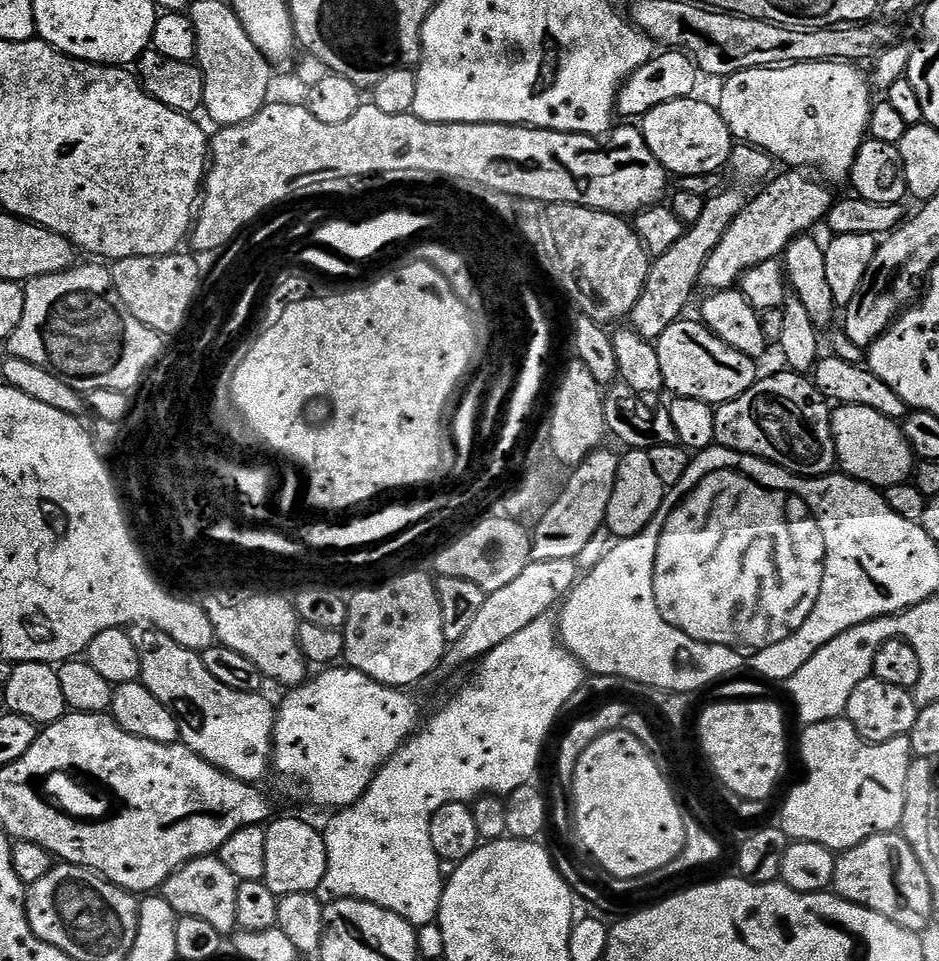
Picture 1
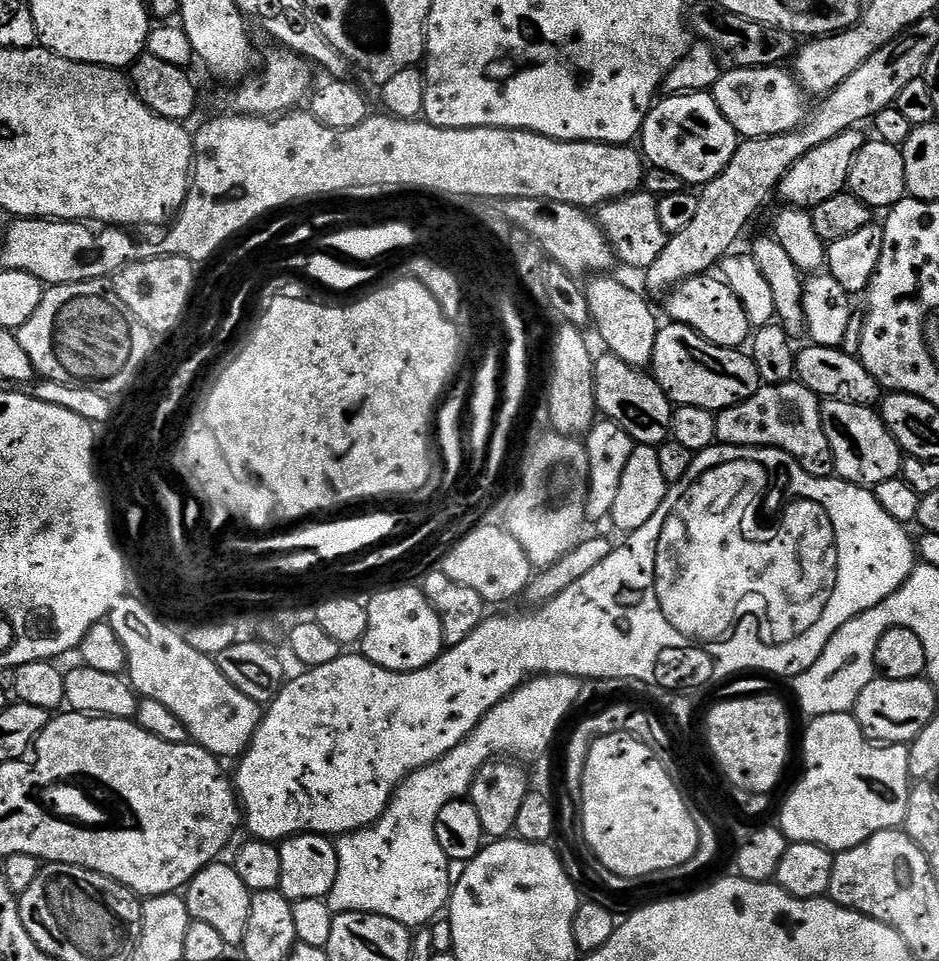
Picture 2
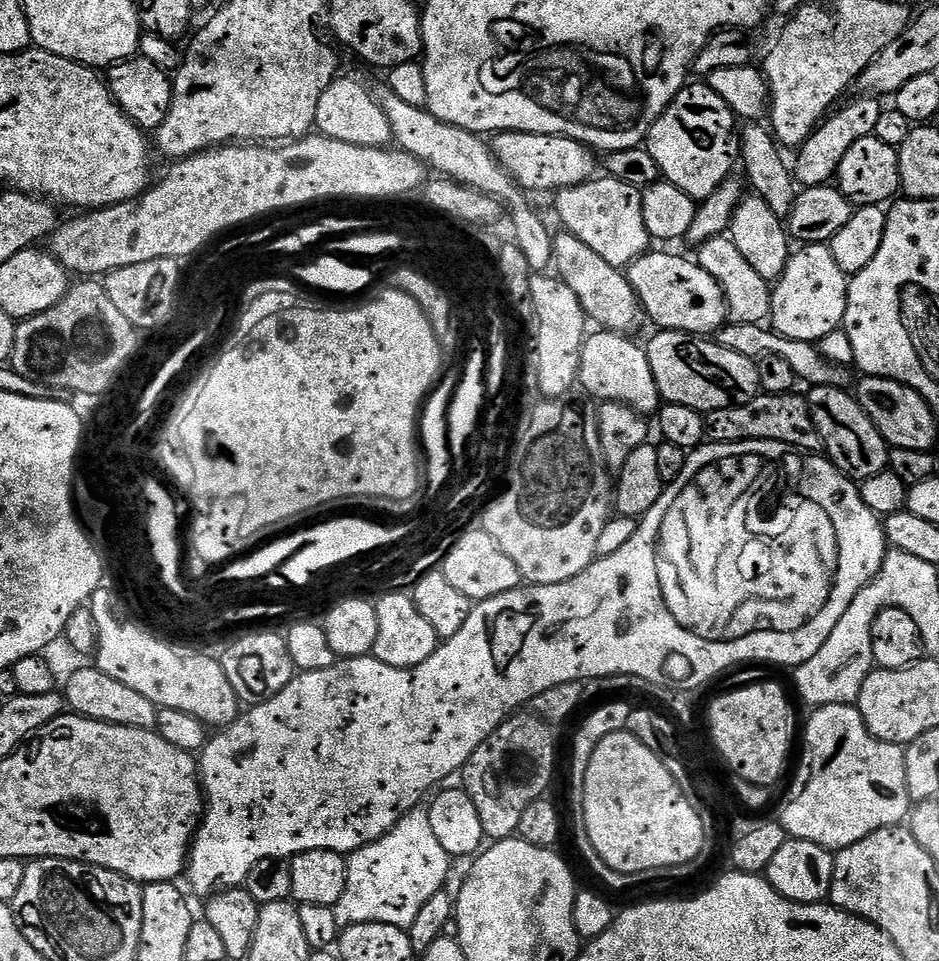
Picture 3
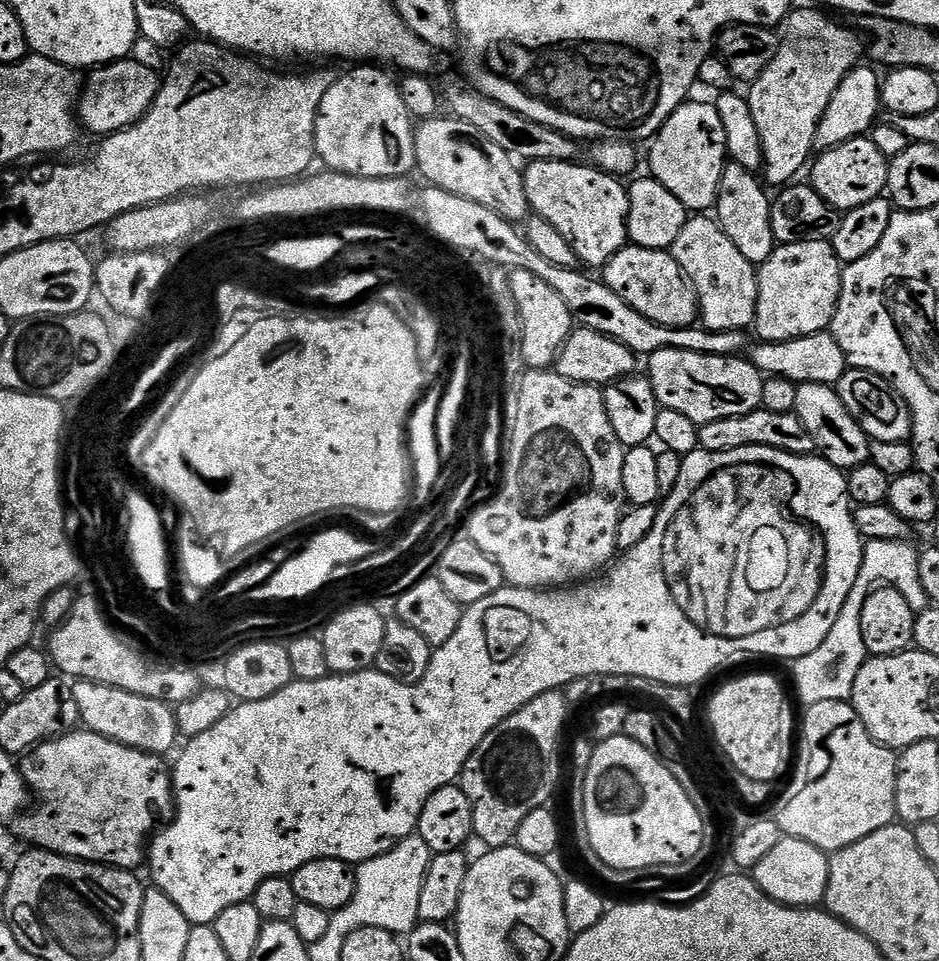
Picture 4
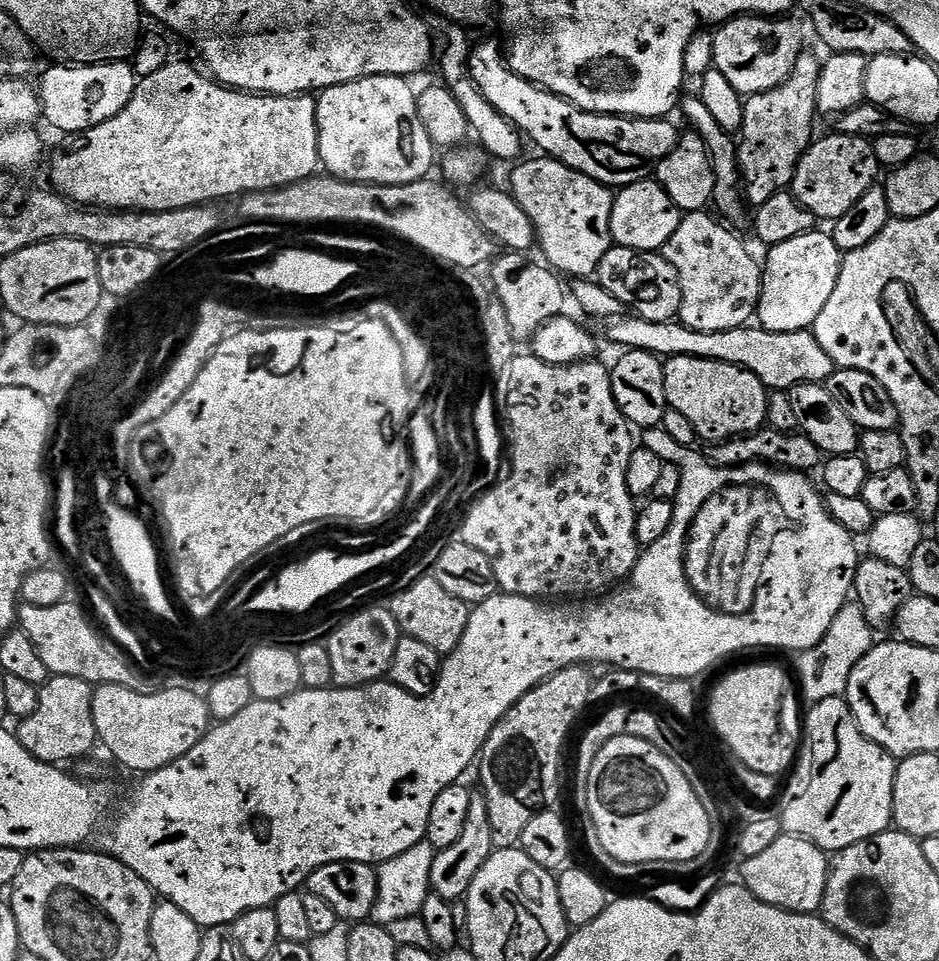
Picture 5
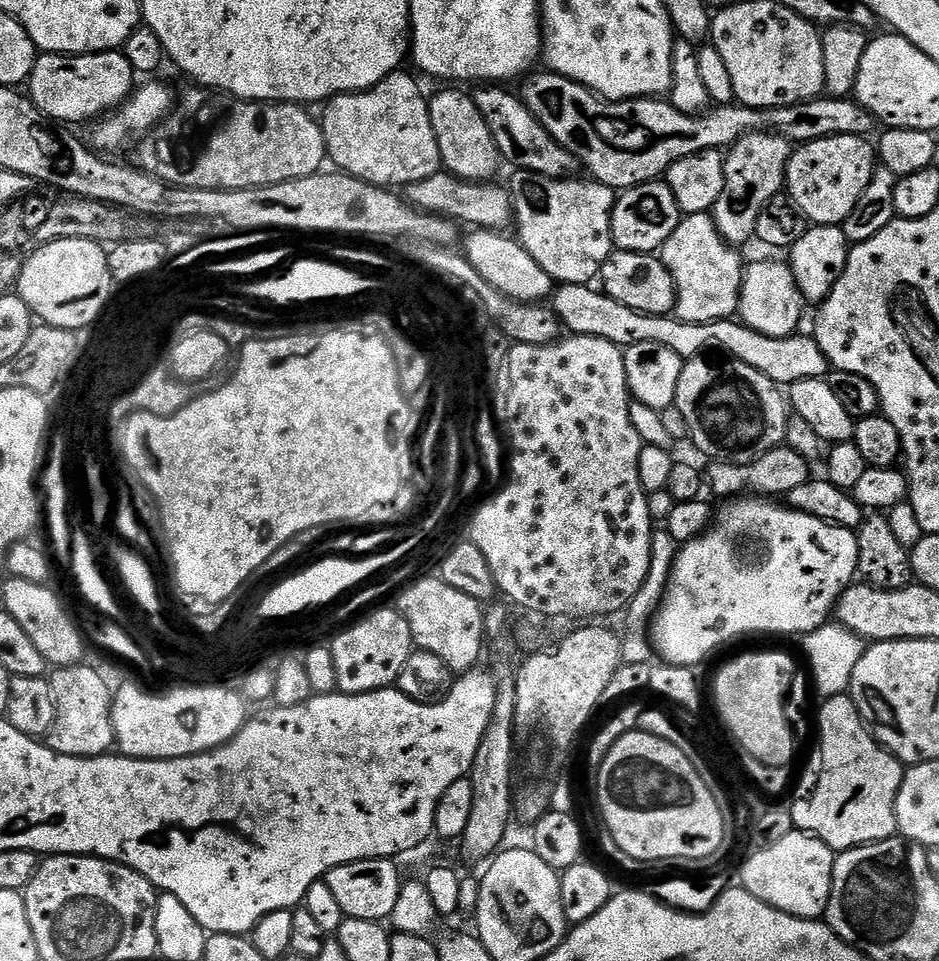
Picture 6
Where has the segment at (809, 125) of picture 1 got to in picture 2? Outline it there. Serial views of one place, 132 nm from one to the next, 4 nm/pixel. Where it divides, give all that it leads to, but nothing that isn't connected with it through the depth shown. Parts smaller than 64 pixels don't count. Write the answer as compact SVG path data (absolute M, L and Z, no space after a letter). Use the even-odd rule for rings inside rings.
M780 66L770 68L737 68L733 67L732 72L725 71L720 81L710 90L716 99L718 110L734 126L734 130L741 137L751 138L753 136L777 136L787 132L795 132L804 123L809 115L810 107L804 99L806 93L796 82L796 77L791 71L783 72L785 69Z

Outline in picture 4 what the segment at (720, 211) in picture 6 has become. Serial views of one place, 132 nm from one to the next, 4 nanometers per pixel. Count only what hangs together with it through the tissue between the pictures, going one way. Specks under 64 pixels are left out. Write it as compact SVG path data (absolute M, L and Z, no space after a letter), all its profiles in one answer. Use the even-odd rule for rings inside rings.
M793 7L784 19L784 33L779 33L780 45L770 66L762 70L757 80L751 81L752 89L746 92L764 151L762 176L769 185L787 186L799 177L796 175L803 168L805 171L809 167L816 147L818 122L826 114L830 98L842 86L842 78L861 63L861 33L843 28L828 17L831 15L827 11L817 8Z

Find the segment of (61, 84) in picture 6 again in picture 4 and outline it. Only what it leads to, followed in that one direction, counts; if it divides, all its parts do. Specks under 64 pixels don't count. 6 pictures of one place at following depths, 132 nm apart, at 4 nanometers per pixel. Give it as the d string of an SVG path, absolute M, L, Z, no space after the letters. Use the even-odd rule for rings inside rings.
M125 58L112 64L91 69L87 73L88 81L83 81L82 91L78 96L78 120L96 135L96 138L110 136L131 128L150 110L154 98L160 92L161 73L146 70L142 62Z

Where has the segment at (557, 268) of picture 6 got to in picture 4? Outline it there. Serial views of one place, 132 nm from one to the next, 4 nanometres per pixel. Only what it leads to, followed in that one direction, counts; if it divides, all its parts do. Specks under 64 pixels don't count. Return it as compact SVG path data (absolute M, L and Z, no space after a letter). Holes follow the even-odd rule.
M531 161L523 169L524 189L529 209L566 238L577 261L600 270L629 243L628 188L617 177L585 164Z

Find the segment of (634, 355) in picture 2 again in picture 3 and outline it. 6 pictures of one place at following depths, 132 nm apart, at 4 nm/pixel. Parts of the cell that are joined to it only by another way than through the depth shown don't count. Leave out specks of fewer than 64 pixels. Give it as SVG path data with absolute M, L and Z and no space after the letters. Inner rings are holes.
M563 230L557 231L552 237L552 265L555 273L562 282L574 290L585 317L597 320L597 325L607 326L616 330L619 324L636 324L642 320L640 299L634 294L627 275L621 269L610 266L586 246L586 242L578 242L574 234Z

